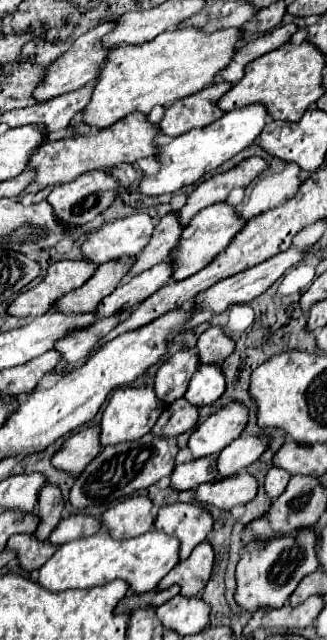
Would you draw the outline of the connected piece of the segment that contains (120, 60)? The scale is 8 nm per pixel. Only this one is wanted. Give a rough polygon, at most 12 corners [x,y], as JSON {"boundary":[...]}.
{"boundary":[[183,27],[101,65],[83,123],[209,87],[241,31]]}

